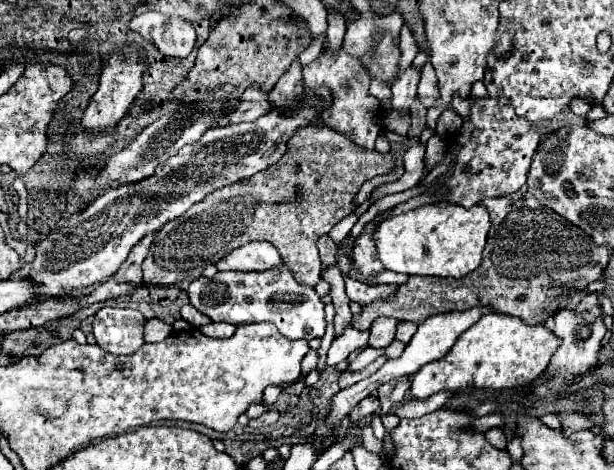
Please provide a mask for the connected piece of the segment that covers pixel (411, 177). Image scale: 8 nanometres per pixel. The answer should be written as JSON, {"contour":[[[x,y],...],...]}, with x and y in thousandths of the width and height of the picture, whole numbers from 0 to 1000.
{"contour":[[[681,304],[668,313],[656,332],[660,368],[643,387],[619,394],[606,413],[609,430],[629,415],[656,409],[684,387],[689,370],[689,336],[694,309]]]}

